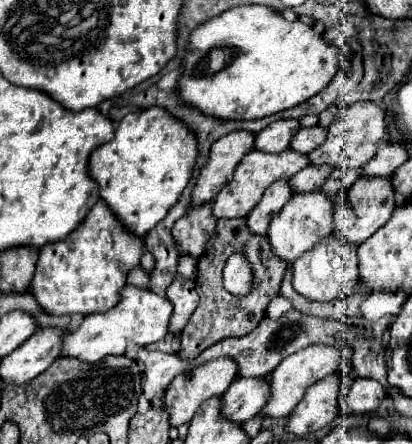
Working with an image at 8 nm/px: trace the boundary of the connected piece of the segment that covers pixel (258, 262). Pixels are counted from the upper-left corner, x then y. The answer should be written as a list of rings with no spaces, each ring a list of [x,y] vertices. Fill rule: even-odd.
[[[246,219],[218,221],[214,237],[208,241],[206,251],[198,259],[196,291],[200,295],[200,303],[198,303],[196,313],[190,317],[188,325],[184,327],[184,331],[180,335],[178,357],[182,361],[192,361],[204,349],[212,347],[214,343],[218,343],[218,341],[222,341],[226,337],[244,337],[252,329],[256,329],[256,325],[264,319],[268,303],[278,295],[280,281],[284,277],[286,267],[288,265],[284,265],[284,261],[276,261],[276,257],[272,257],[272,249],[268,249],[268,239],[266,237],[258,237],[258,235],[248,233]],[[236,251],[244,253],[246,259],[250,261],[252,269],[254,269],[252,289],[244,297],[236,297],[236,295],[228,293],[222,287],[222,269],[224,269],[224,263]]]

